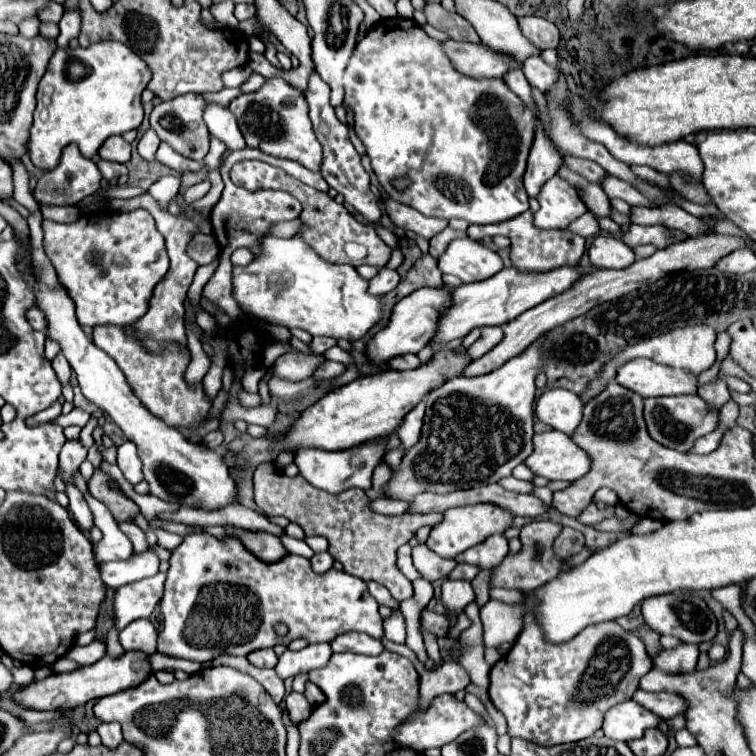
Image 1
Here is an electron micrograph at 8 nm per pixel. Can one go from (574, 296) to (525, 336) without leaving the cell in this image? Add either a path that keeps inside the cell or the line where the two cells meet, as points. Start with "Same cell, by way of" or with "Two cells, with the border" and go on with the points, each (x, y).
Same cell, by way of (553, 315)

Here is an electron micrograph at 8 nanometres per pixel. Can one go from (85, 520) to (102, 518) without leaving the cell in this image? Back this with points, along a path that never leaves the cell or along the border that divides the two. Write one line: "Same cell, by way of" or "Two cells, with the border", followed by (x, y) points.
Two cells, with the border (73, 482), (84, 495), (84, 499), (86, 499), (86, 502), (88, 503), (90, 510), (92, 511), (94, 526)

